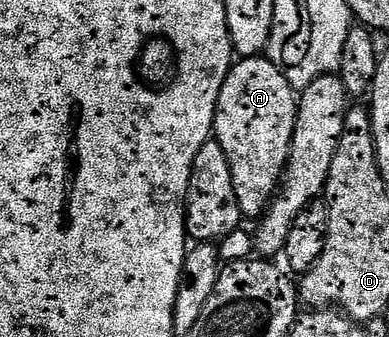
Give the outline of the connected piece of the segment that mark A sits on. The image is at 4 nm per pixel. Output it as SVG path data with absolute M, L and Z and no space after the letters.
M242 57L230 68L220 89L212 135L228 157L236 201L247 220L264 214L282 182L297 116L298 95L269 57Z

